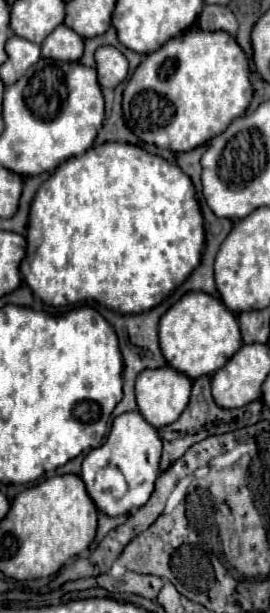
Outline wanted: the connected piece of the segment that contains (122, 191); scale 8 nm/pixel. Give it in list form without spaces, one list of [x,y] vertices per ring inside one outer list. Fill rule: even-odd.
[[[103,143],[93,145],[87,149],[87,153],[79,157],[67,159],[59,169],[39,187],[29,213],[29,229],[27,229],[27,253],[21,261],[21,275],[27,281],[27,285],[33,289],[37,297],[41,297],[43,303],[53,307],[65,307],[65,305],[77,305],[83,301],[97,301],[99,305],[105,305],[119,313],[143,313],[151,307],[159,305],[175,287],[179,287],[189,273],[199,265],[201,251],[205,243],[205,231],[203,231],[203,215],[199,209],[199,203],[195,199],[195,189],[191,179],[179,169],[177,163],[171,163],[159,155],[151,155],[145,149],[131,145],[131,143]]]

